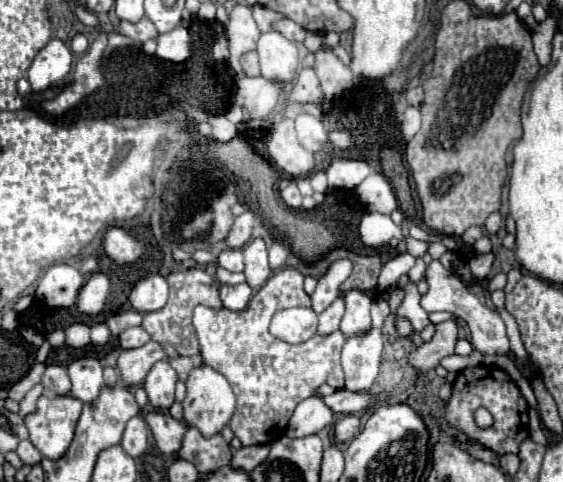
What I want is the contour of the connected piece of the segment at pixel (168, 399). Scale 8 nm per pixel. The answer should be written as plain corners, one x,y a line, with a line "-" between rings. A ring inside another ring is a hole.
158,361
144,379
144,389
148,393
148,401
154,409
166,411
174,403
174,387
178,375
168,361

